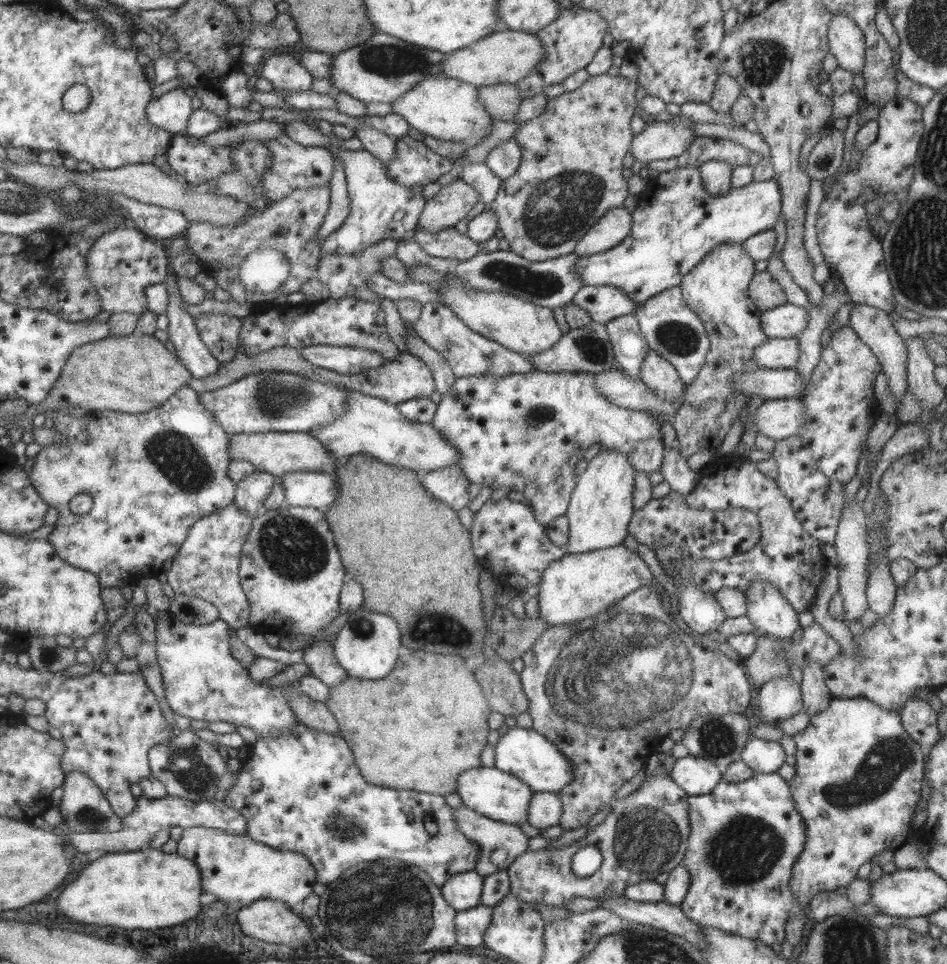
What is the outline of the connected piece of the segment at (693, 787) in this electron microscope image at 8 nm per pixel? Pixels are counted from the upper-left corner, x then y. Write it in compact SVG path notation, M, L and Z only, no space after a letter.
M688 754L676 758L669 775L685 794L699 796L709 794L709 791L713 790L722 778L722 771L709 760Z

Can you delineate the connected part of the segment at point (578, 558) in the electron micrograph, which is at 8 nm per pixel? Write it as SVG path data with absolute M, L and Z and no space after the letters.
M622 544L582 554L564 554L542 571L538 582L538 616L549 627L571 625L605 612L614 602L642 586L657 586L645 562Z

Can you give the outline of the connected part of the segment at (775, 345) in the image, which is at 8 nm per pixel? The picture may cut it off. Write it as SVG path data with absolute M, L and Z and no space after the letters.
M770 338L753 349L752 359L758 368L787 369L798 361L798 354L795 338Z

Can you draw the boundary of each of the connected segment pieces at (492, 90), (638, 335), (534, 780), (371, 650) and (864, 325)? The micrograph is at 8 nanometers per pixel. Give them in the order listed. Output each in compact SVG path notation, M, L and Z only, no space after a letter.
M495 84L477 87L477 100L493 119L511 121L521 98L515 84Z
M632 314L619 315L604 325L614 352L616 367L640 380L639 367L649 348L636 318Z
M517 725L508 727L508 731L499 737L494 746L494 761L494 768L512 774L537 792L556 793L570 781L574 772L568 764L569 759L563 756L549 740L532 728L521 728Z
M359 608L348 614L347 621L331 643L335 660L347 675L377 680L389 674L393 668L403 650L400 639L398 625L388 614Z
M853 303L848 312L848 325L855 332L857 338L862 340L877 357L881 365L881 374L885 374L891 395L895 397L895 404L898 407L902 401L902 394L907 391L906 382L906 350L904 340L895 333L891 325L891 318L887 312L873 306Z

